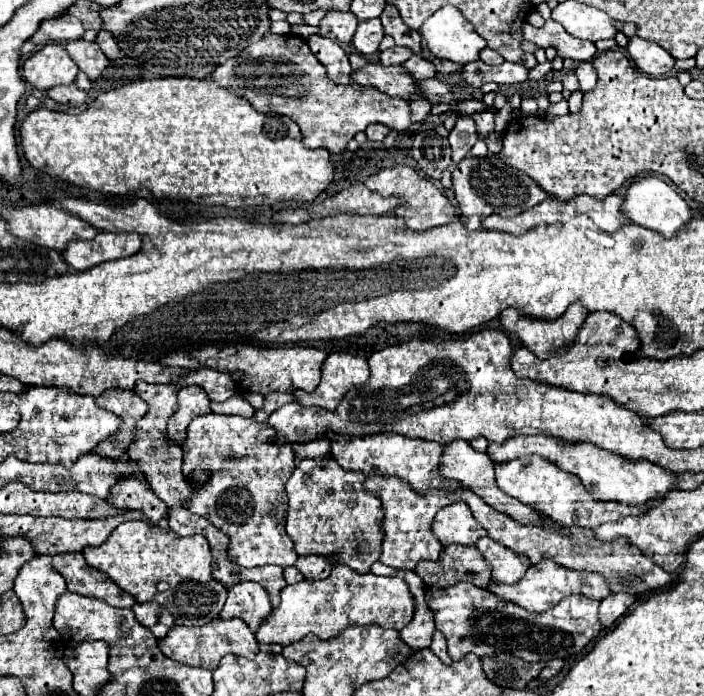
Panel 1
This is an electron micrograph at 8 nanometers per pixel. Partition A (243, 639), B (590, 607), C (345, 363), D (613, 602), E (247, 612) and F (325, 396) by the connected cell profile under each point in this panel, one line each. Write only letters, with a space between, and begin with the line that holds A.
A
B
C F
D
E

